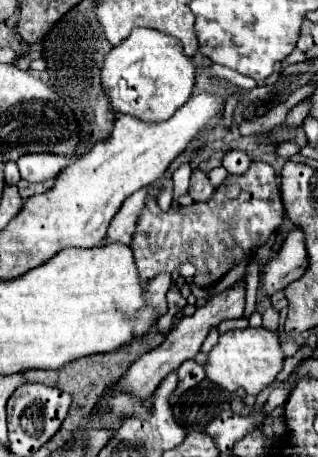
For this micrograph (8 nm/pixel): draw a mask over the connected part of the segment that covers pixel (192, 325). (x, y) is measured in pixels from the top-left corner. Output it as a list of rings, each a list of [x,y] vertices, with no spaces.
[[[244,280],[236,282],[236,284],[234,284],[232,288],[228,288],[226,292],[212,296],[212,298],[206,302],[206,306],[196,308],[196,314],[194,314],[194,316],[190,316],[190,318],[184,316],[184,318],[180,320],[180,324],[168,334],[168,338],[166,338],[166,342],[164,342],[162,346],[158,346],[156,350],[144,354],[140,360],[136,360],[136,362],[128,368],[128,372],[116,382],[116,386],[122,388],[122,390],[128,392],[128,394],[134,394],[136,398],[148,398],[148,396],[152,396],[154,390],[156,390],[156,386],[158,386],[170,372],[176,372],[182,362],[192,360],[192,358],[200,352],[200,348],[202,348],[202,344],[204,344],[204,340],[206,340],[206,336],[208,336],[208,332],[210,332],[212,328],[218,328],[220,322],[224,322],[224,320],[242,318],[242,314],[244,314],[244,296],[246,296],[246,284],[244,284]]]

